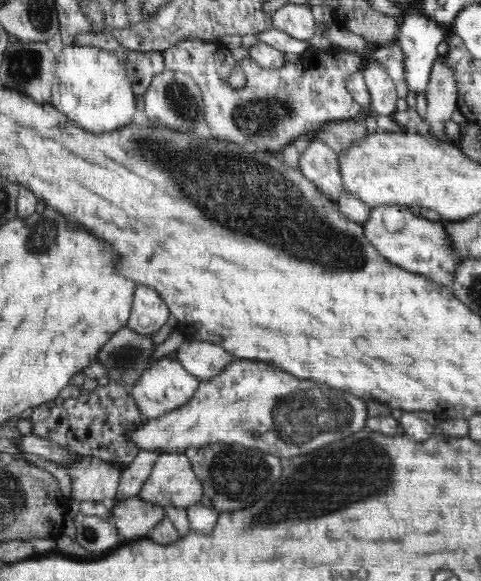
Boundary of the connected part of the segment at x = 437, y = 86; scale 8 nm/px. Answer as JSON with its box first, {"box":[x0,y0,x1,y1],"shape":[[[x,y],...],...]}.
{"box":[425,57,458,141],"shape":[[[444,57],[434,60],[430,78],[425,88],[427,102],[427,122],[429,132],[444,141],[450,141],[445,133],[444,123],[457,118],[458,85],[452,67],[445,62]]]}

